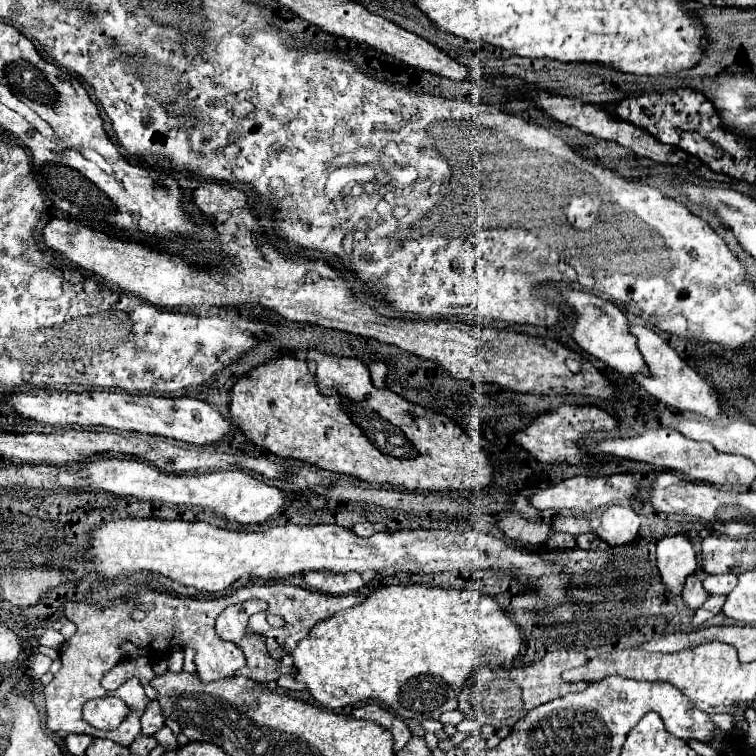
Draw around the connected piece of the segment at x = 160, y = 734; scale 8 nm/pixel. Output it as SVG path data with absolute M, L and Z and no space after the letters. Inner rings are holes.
M164 725L160 731L156 731L154 733L154 739L168 751L168 749L176 749L178 747L178 743L176 743L176 737L174 737L174 733Z

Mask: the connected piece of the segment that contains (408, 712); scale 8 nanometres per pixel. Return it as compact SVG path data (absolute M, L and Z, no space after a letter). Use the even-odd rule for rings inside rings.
M390 585L390 587L376 589L372 595L366 597L364 603L360 603L360 607L344 609L344 611L334 613L332 617L328 617L328 621L320 621L320 625L314 625L312 631L308 633L308 637L304 637L290 655L292 655L294 667L296 667L296 679L306 683L308 691L312 693L312 697L326 709L356 705L356 703L366 701L366 699L380 699L386 705L390 705L398 713L398 717L424 721L424 719L438 719L444 711L454 711L456 705L458 705L456 697L458 697L462 685L466 683L466 679L470 677L470 673L476 667L482 667L482 665L486 665L490 669L502 667L504 663L512 661L518 655L520 645L522 645L520 629L512 623L512 619L500 609L500 605L492 597L488 597L488 595L484 595L484 593L476 591L476 589L462 589L462 591L458 591L458 589L424 587L424 585Z

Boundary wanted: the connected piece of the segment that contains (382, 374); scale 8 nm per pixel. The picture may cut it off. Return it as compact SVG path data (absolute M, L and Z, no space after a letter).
M370 361L368 363L368 369L370 369L370 375L372 375L372 383L374 383L374 387L386 387L386 383L384 383L384 379L386 379L386 375L388 375L388 365L386 363L382 363L382 361Z

